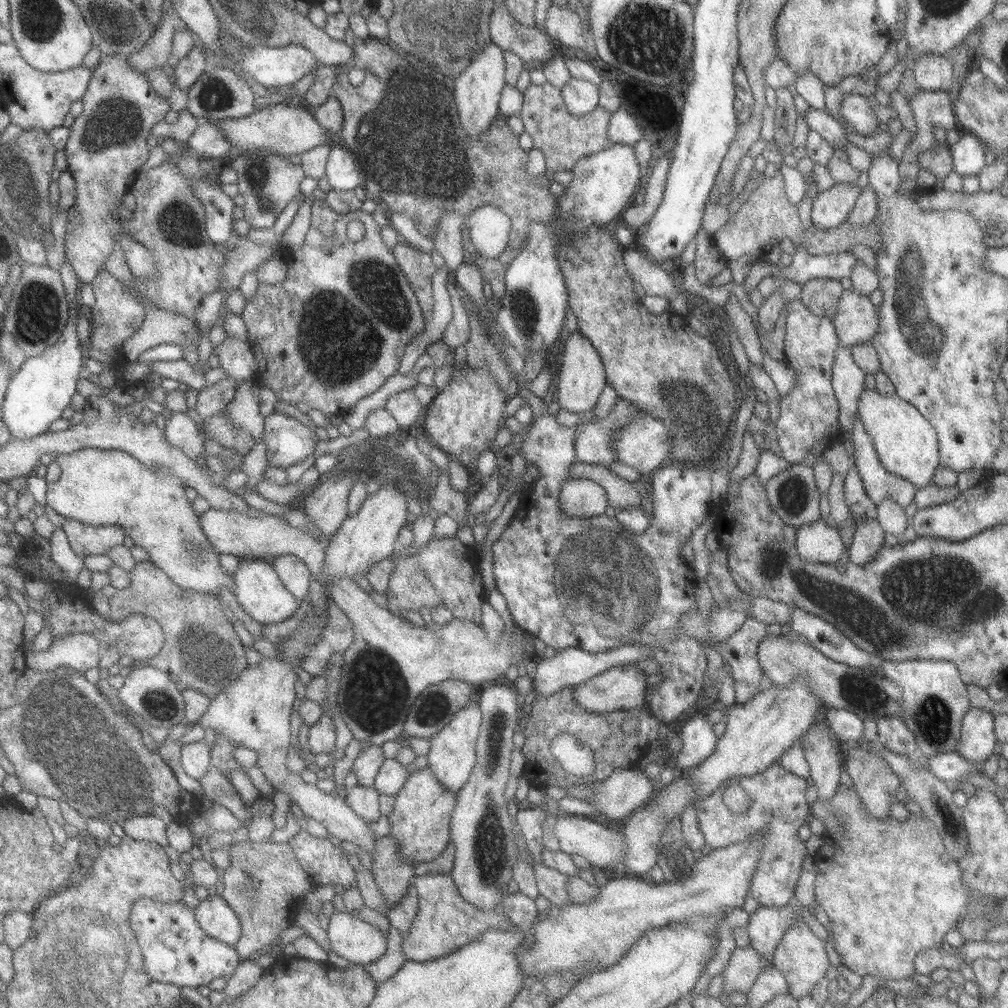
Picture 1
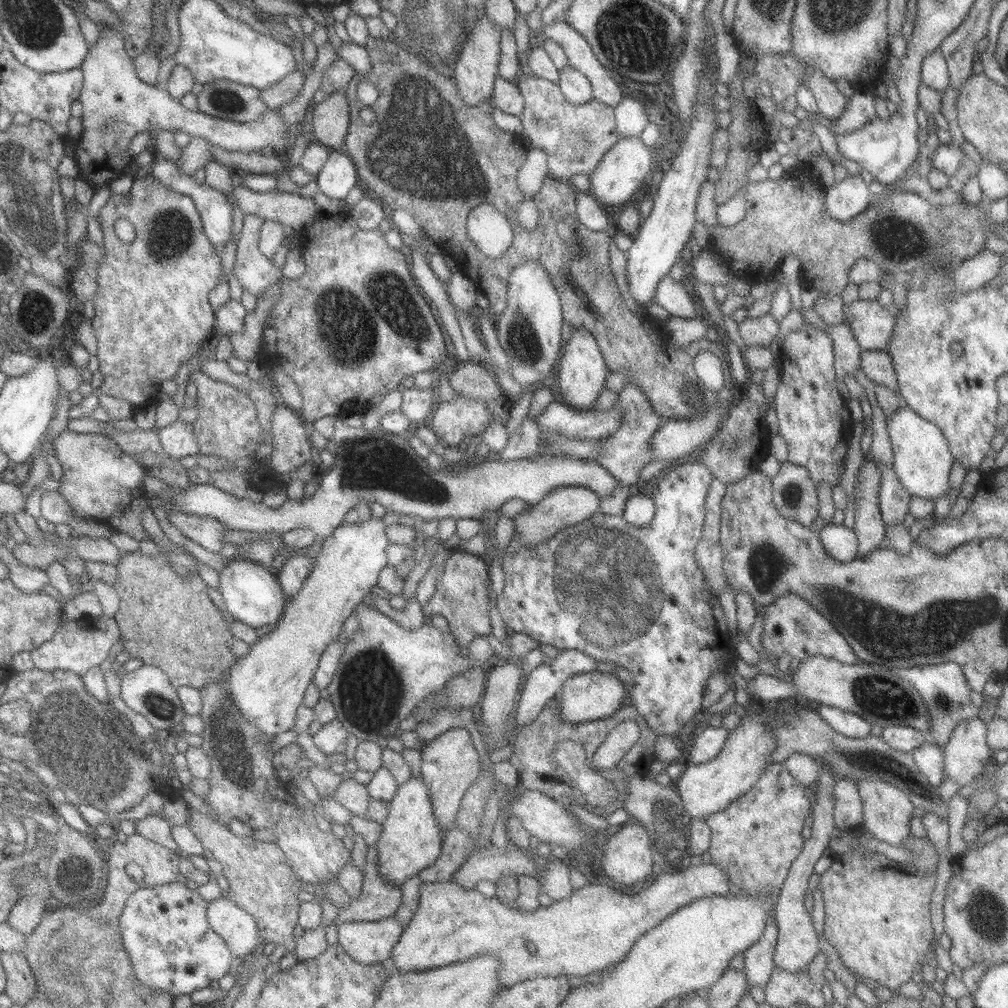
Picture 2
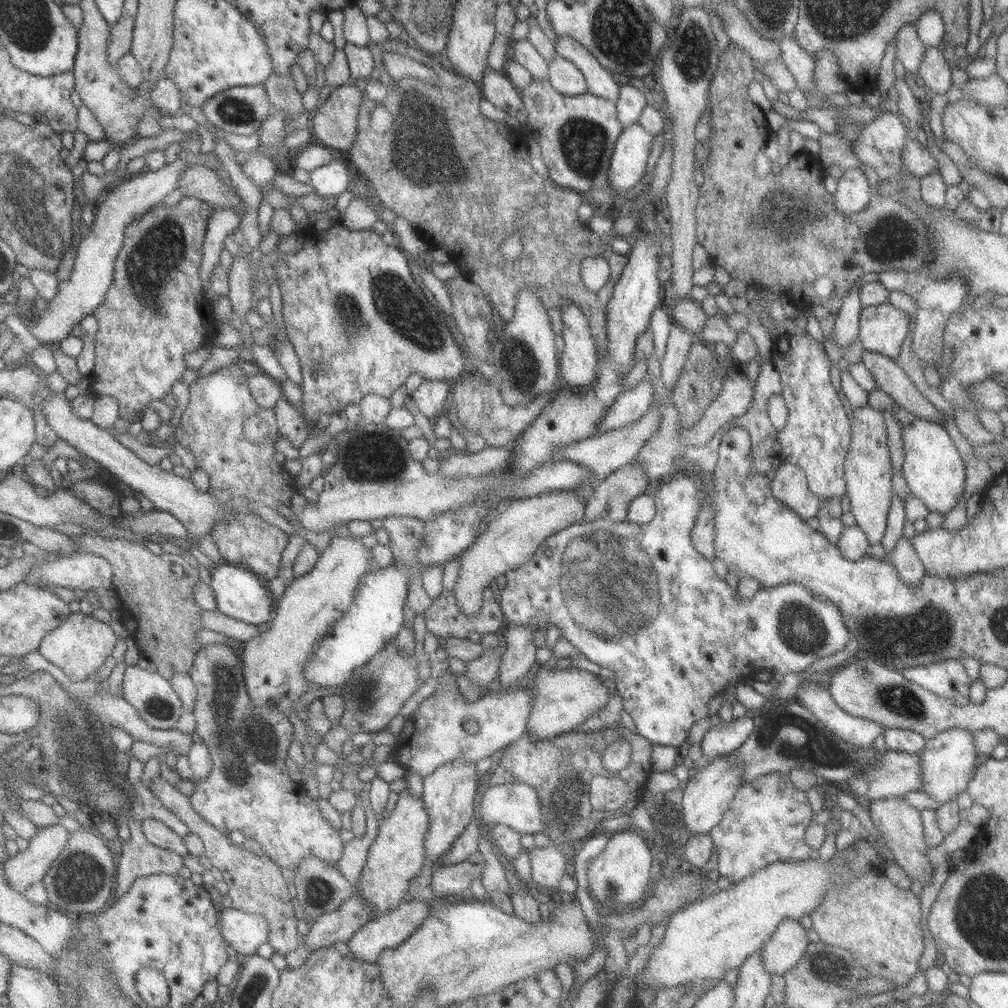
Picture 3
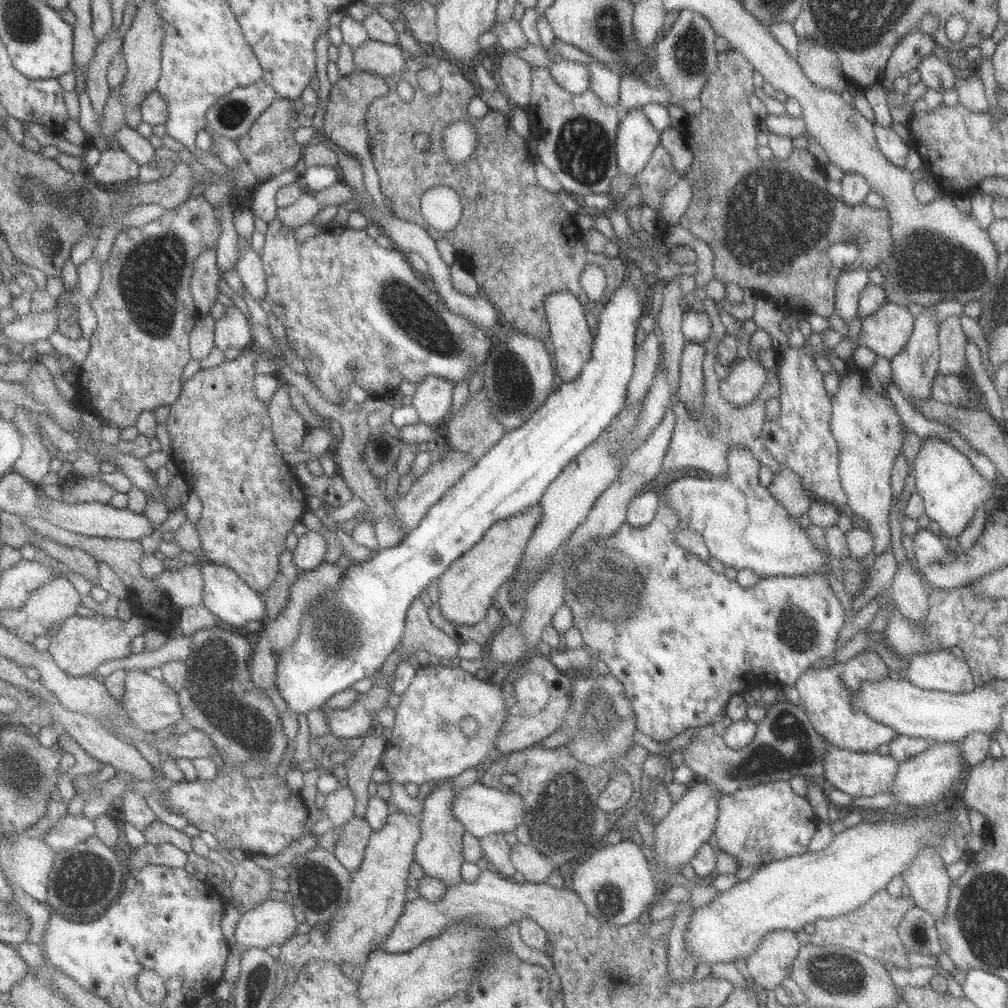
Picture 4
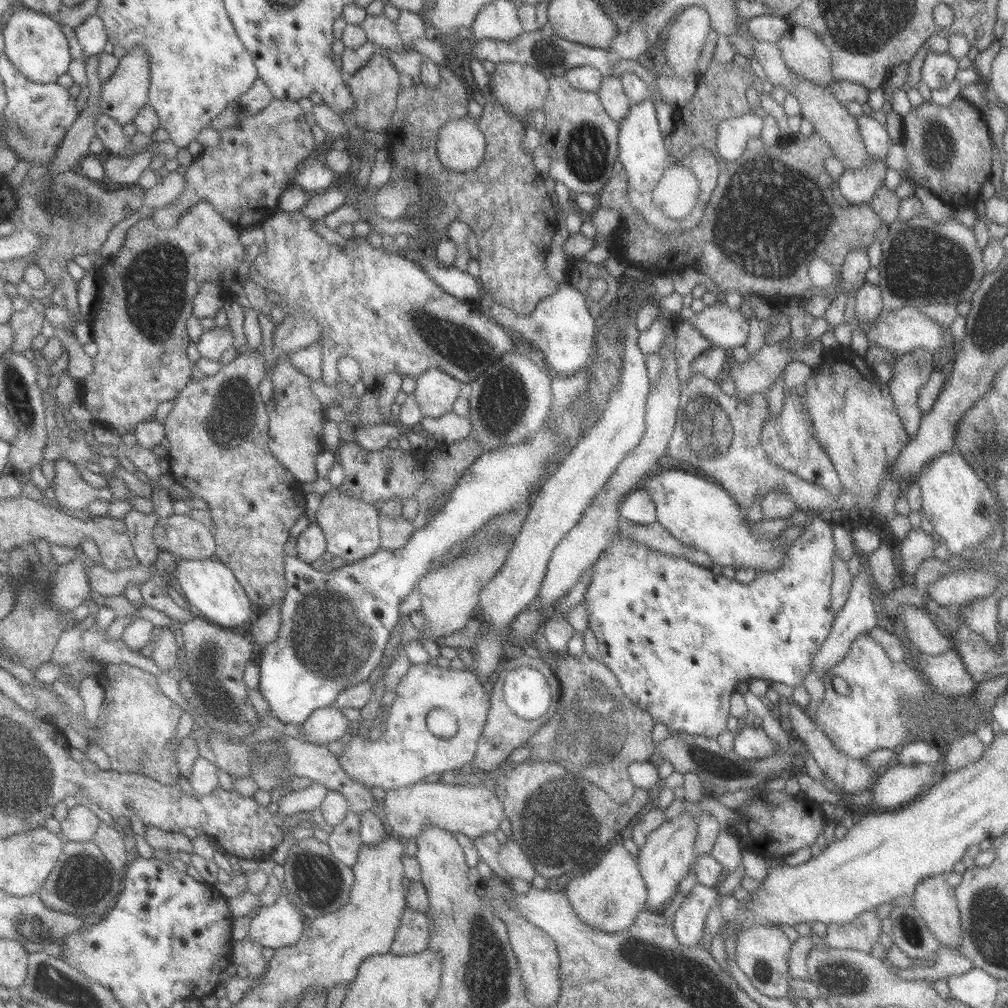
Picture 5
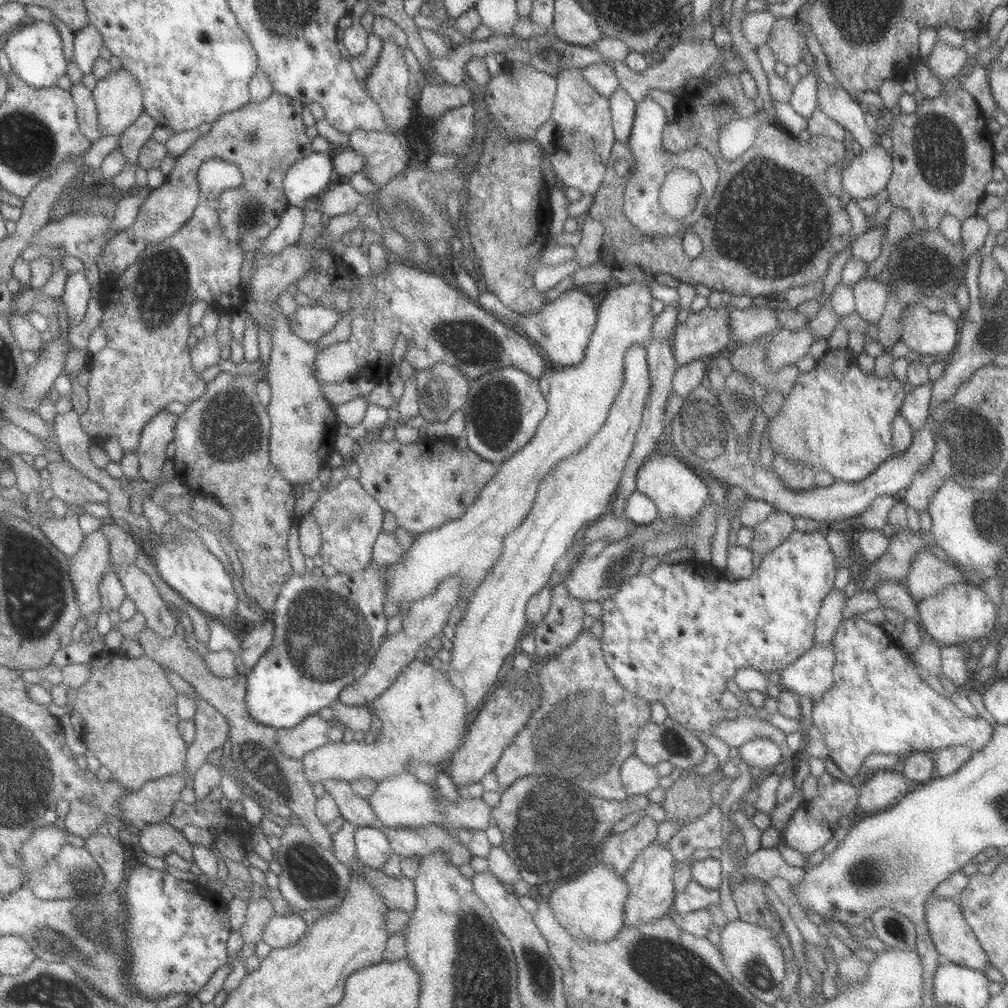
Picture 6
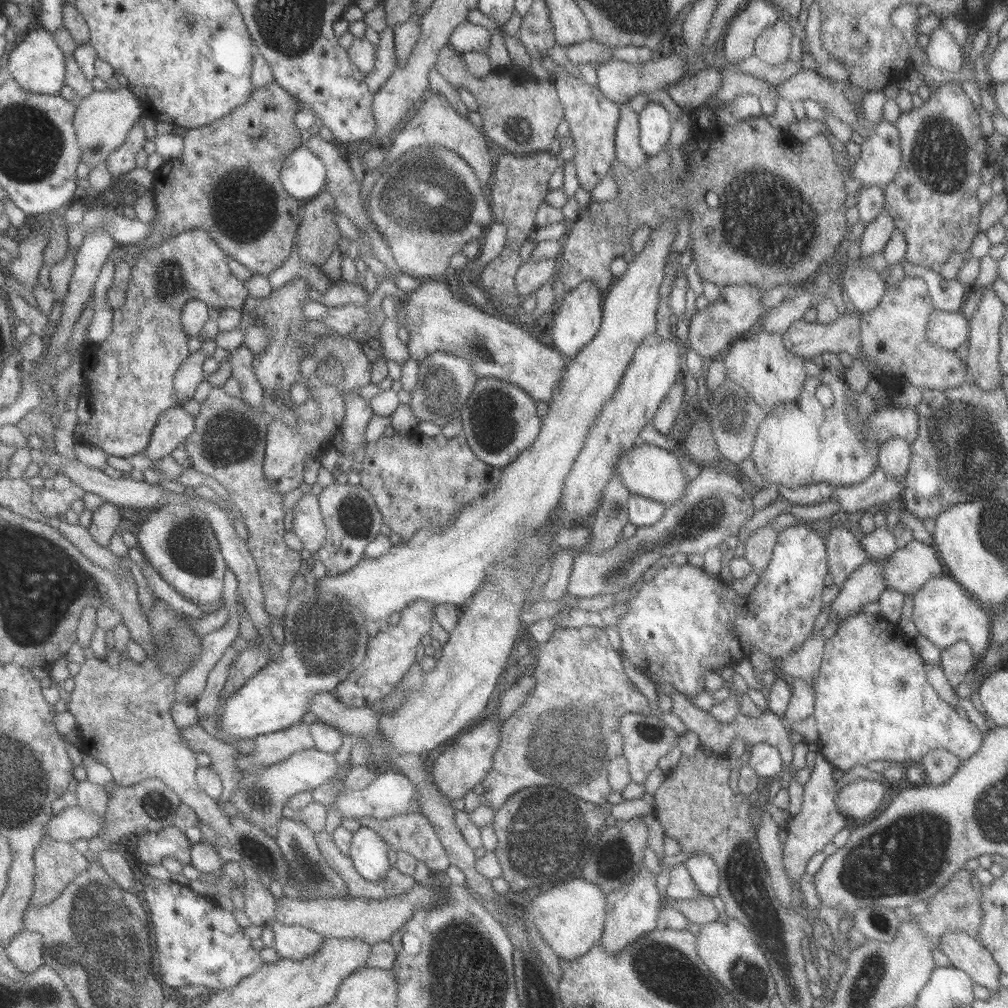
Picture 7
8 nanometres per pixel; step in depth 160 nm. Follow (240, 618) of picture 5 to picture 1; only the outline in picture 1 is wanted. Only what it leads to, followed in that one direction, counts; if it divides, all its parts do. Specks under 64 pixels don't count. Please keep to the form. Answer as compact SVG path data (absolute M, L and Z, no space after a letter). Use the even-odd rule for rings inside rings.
M247 558L246 561L239 562L238 568L233 575L234 593L237 595L238 603L259 624L283 622L283 620L291 618L297 612L297 607L299 606L298 599L295 598L295 595L279 578L269 559L253 560L253 558Z

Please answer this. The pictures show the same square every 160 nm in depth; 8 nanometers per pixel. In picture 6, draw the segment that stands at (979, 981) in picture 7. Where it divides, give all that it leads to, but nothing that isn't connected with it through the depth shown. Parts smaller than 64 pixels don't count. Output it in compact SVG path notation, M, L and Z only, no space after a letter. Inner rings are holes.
M933 893L930 894L924 904L924 917L926 930L932 940L934 949L944 961L981 973L984 973L985 968L990 966L987 955L980 948L970 926L967 926L960 911L960 906L954 898L937 899Z

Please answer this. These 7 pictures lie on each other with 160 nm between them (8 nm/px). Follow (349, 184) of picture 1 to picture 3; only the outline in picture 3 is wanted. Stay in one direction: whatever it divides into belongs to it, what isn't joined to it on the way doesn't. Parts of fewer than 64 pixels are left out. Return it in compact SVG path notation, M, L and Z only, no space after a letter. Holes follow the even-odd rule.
M337 154L329 164L310 172L310 184L318 195L337 197L349 188L354 174L347 157Z

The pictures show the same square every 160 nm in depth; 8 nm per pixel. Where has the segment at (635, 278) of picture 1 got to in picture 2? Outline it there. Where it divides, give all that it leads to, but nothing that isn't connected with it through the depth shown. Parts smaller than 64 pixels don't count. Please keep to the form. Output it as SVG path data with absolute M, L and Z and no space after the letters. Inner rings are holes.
M667 276L659 280L655 287L653 300L657 306L665 310L669 317L681 319L695 318L695 308L687 296L687 290L683 282L677 282Z

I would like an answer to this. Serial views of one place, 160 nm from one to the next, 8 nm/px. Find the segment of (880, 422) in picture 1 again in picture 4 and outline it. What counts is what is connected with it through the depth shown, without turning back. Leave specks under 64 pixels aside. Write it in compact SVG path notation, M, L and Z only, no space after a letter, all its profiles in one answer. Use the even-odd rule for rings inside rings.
M931 436L921 441L920 449L913 459L912 471L909 473L913 474L914 491L921 497L925 516L937 524L944 540L957 538L973 520L975 510L994 496L992 484L980 476L971 466L969 459L937 437Z

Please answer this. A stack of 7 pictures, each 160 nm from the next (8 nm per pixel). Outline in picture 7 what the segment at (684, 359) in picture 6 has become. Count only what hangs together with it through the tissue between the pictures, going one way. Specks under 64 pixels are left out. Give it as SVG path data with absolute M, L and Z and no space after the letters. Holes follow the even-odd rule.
M751 286L721 287L721 292L713 295L703 310L695 311L691 316L688 324L687 344L683 345L685 349L686 347L691 348L700 358L713 359L721 357L737 338L744 336L745 333L755 328L757 319L759 319L759 315L763 313L765 308L760 302L764 294L758 288L751 288Z

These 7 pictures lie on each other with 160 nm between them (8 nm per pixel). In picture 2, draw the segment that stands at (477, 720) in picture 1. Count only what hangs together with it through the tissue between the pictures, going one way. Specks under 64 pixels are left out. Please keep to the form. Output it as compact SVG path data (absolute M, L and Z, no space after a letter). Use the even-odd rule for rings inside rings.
M451 729L437 738L429 741L420 751L422 754L421 776L431 790L434 800L434 811L442 829L454 829L459 811L462 809L463 797L475 785L481 775L482 764L477 748L473 746L471 734L466 729Z

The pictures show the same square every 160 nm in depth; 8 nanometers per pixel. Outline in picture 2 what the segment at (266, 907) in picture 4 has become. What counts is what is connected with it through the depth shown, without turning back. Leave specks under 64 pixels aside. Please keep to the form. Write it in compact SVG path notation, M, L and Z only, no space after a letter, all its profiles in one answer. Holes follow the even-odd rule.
M229 896L210 902L208 921L238 959L251 954L263 943L257 919L237 906Z

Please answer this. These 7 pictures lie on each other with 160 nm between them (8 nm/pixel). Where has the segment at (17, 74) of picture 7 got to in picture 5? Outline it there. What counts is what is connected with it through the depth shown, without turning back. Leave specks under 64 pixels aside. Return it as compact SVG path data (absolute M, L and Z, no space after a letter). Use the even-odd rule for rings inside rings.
M26 7L20 8L5 22L2 34L7 58L10 58L11 62L31 81L57 82L57 78L67 74L67 70L70 69L73 58L69 52L69 40L59 28L59 24L53 21L53 16Z

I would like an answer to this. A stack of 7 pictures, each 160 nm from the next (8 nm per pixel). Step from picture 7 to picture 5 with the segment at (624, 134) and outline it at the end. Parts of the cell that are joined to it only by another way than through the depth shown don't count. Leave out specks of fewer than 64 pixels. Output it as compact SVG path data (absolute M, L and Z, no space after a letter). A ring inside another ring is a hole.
M603 76L595 94L598 95L606 113L615 123L621 122L626 117L630 100L625 96L617 76Z

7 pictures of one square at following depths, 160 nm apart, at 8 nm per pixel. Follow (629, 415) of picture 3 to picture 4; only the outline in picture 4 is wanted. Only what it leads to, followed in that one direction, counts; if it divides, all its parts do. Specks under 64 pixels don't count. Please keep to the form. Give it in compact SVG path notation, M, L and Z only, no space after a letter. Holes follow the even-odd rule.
M648 333L635 349L632 376L627 386L626 405L641 405L641 400L659 366L660 344L655 333Z

